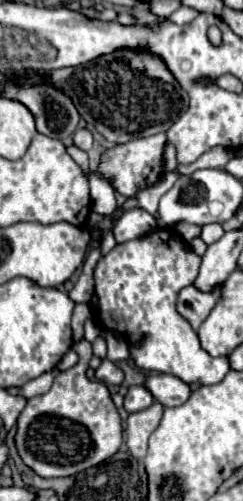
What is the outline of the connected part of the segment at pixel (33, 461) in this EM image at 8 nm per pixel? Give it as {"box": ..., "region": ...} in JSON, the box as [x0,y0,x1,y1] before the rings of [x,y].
{"box":[16,338,122,478],"region":[[[80,338],[72,348],[78,354],[78,364],[60,372],[46,394],[30,398],[16,424],[16,448],[22,462],[44,478],[72,476],[80,470],[98,466],[116,454],[122,444],[122,420],[110,398],[108,386],[86,376],[92,344]]]}

